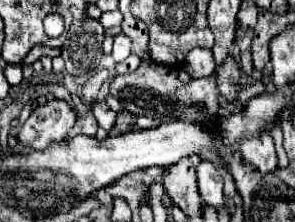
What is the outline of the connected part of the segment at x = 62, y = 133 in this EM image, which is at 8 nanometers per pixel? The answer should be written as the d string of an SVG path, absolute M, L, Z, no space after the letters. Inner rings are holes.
M59 99L47 101L43 107L33 109L31 117L21 125L17 141L29 149L47 149L53 141L67 139L69 129L75 123L75 111Z

